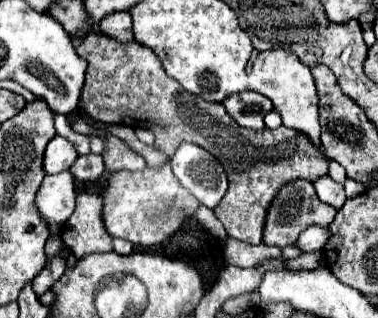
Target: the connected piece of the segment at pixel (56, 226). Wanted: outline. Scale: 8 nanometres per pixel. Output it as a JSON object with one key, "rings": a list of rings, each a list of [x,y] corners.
{"rings":[[[69,171],[47,175],[37,193],[37,207],[51,233],[59,233],[75,209],[75,177]]]}

